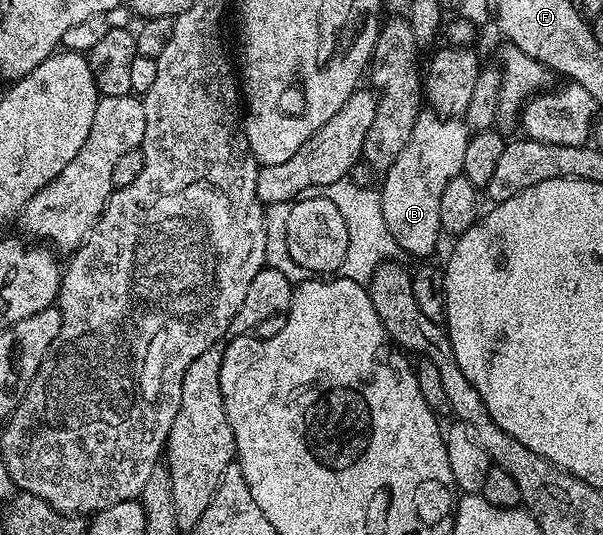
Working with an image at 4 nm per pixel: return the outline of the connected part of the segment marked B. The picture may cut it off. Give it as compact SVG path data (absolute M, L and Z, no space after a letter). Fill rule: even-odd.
M427 108L419 113L409 136L409 144L401 148L401 156L382 175L383 190L379 194L385 224L396 247L417 260L430 259L441 239L441 195L445 184L462 174L465 144L469 137L462 118L443 118Z

